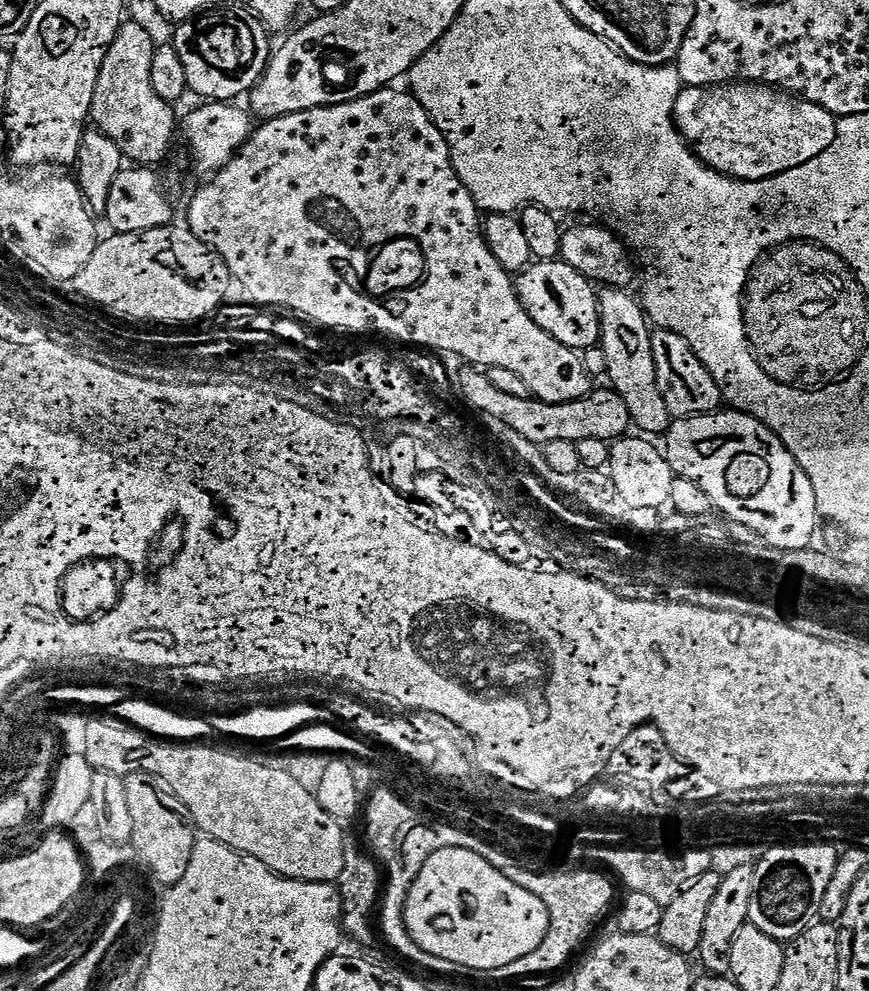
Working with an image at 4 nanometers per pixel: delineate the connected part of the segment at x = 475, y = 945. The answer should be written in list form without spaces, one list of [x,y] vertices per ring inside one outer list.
[[[447,848],[430,854],[404,904],[404,924],[416,944],[426,950],[426,954],[442,958],[448,966],[457,964],[460,968],[494,974],[502,966],[510,966],[510,962],[518,962],[518,958],[526,958],[526,954],[542,946],[550,926],[542,898],[530,894],[530,890],[522,890],[515,878],[509,873],[507,876],[499,872],[492,863],[487,856],[479,856],[461,848]]]

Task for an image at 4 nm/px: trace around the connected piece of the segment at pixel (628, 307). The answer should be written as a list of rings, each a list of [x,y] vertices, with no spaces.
[[[605,287],[599,293],[600,311],[602,313],[602,347],[608,363],[607,379],[612,380],[611,387],[626,402],[626,410],[630,410],[633,425],[641,433],[656,438],[656,435],[667,433],[674,423],[674,414],[668,409],[664,397],[664,389],[660,387],[660,375],[656,370],[655,354],[652,349],[652,333],[650,321],[642,307],[641,301],[632,297],[631,291],[623,288]]]

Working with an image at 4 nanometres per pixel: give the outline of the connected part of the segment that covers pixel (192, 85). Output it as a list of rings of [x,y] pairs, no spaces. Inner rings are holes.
[[[225,6],[209,8],[191,20],[183,21],[174,46],[186,69],[188,87],[208,102],[236,102],[247,97],[264,77],[274,44],[268,41],[270,29],[249,8]]]

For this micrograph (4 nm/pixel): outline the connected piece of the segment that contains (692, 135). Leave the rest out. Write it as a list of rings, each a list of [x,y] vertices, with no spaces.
[[[737,82],[734,84],[714,84],[711,88],[690,88],[681,87],[678,94],[678,102],[674,106],[674,114],[676,115],[676,129],[684,136],[692,152],[703,162],[703,164],[722,173],[723,176],[729,176],[731,180],[769,180],[778,174],[782,174],[786,170],[794,170],[798,166],[802,166],[806,162],[810,162],[810,158],[818,158],[818,154],[822,154],[822,150],[826,150],[830,146],[830,142],[834,142],[834,134],[836,133],[837,117],[828,112],[822,106],[818,106],[809,100],[801,100],[781,89],[773,88],[767,84],[749,84],[747,82]]]

